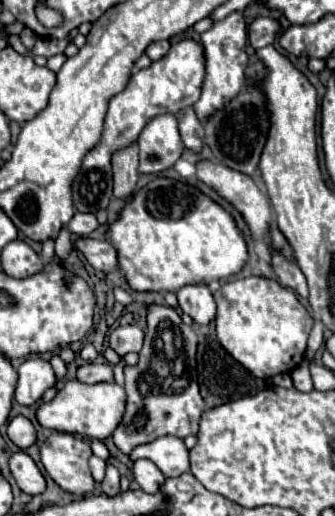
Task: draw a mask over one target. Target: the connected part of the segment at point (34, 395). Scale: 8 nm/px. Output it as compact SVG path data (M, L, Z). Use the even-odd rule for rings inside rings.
M30 357L18 367L16 401L20 405L34 405L54 383L56 377L52 365L40 357Z

